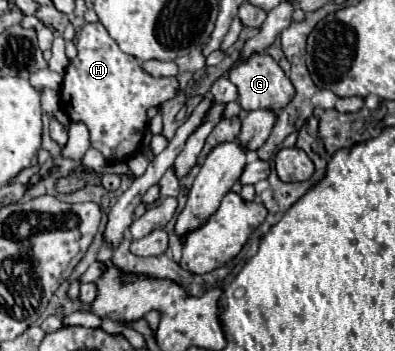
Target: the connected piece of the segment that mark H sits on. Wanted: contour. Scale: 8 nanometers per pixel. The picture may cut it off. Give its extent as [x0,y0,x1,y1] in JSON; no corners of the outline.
[60,23,178,161]

